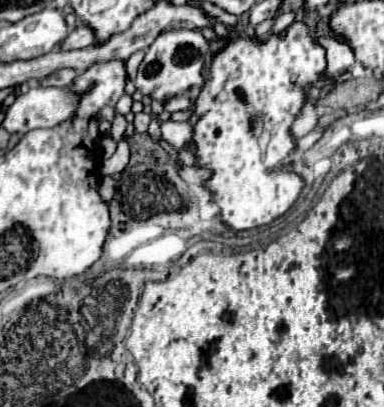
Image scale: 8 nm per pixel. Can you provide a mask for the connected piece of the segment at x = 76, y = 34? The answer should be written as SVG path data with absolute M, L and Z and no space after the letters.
M81 26L81 28L73 30L73 32L69 32L67 40L63 42L63 50L79 50L79 48L87 48L87 46L95 44L95 40L97 40L97 38L95 38L93 28Z

